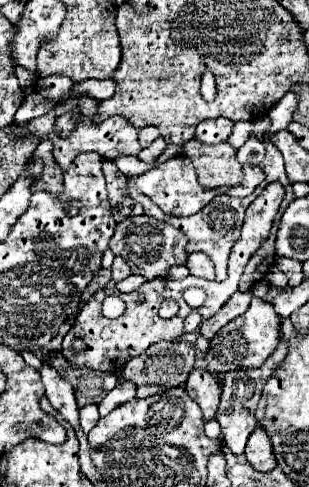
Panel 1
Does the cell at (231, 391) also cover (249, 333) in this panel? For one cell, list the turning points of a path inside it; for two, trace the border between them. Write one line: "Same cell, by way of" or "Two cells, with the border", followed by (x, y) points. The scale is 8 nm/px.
Two cells, with the border (220, 378), (226, 372), (231, 372), (232, 370), (259, 368), (274, 353), (278, 344), (280, 344), (280, 340), (283, 339)

